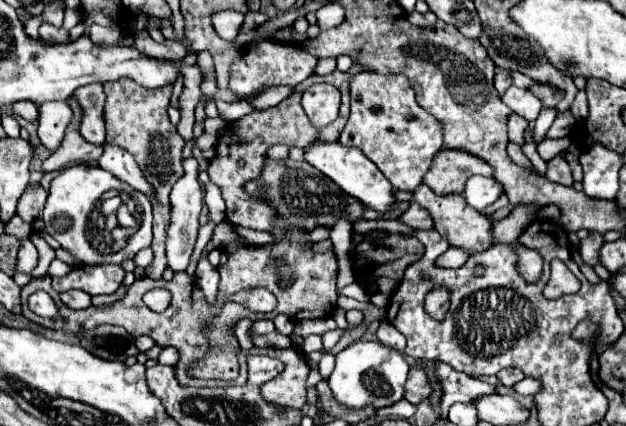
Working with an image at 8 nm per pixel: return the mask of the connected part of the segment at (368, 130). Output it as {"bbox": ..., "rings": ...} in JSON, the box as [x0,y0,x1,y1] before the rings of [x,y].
{"bbox":[340,74,442,192],"rings":[[[356,74],[352,78],[350,118],[340,134],[342,146],[362,150],[396,190],[414,192],[442,146],[442,124],[418,106],[404,74]]]}

